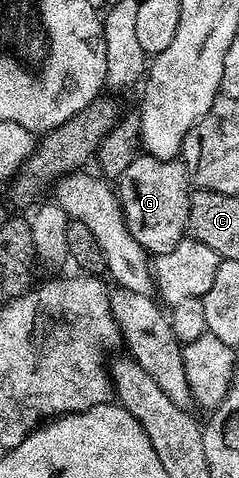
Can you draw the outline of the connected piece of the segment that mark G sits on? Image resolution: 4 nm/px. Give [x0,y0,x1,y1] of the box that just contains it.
[117,155,192,255]

